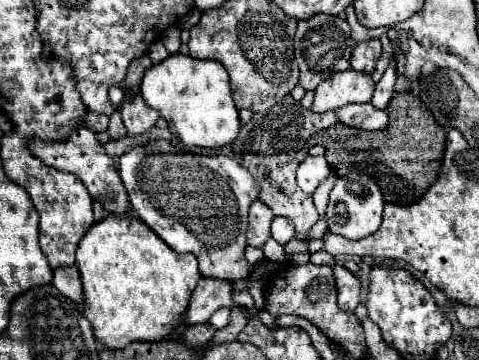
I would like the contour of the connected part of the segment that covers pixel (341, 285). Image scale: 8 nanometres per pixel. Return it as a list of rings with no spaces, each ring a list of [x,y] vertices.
[[[344,266],[334,268],[336,288],[338,288],[338,306],[344,312],[354,312],[360,304],[360,280]]]

